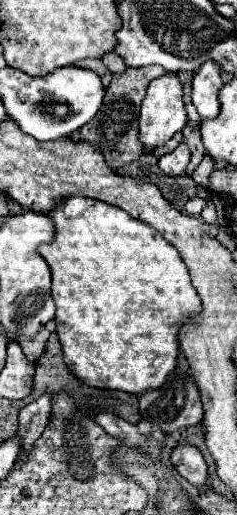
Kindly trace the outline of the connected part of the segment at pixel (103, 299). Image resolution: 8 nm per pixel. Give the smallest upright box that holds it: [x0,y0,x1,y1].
[38,196,202,394]

